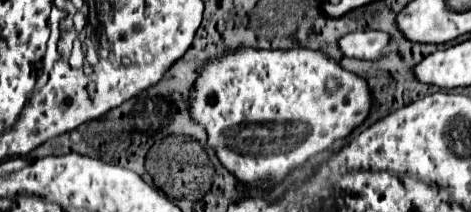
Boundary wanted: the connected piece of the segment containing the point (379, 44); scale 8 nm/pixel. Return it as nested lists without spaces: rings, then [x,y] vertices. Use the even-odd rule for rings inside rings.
[[[357,31],[341,37],[339,47],[347,57],[375,61],[383,57],[389,43],[391,43],[391,37],[383,31]]]

